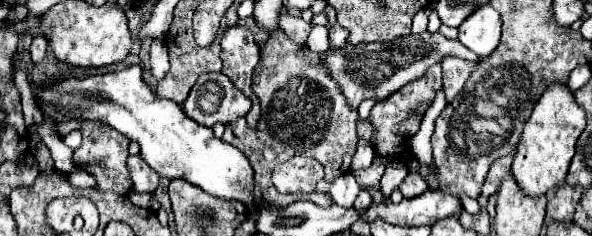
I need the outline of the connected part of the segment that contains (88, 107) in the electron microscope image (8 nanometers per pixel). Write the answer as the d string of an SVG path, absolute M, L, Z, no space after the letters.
M139 64L127 66L121 72L103 76L87 76L83 80L63 80L37 94L43 114L51 120L97 120L141 146L141 158L163 178L183 178L207 194L223 200L239 200L249 208L251 218L259 220L259 206L253 200L253 170L247 156L231 144L217 140L213 130L197 124L183 108L169 98L159 98L143 80Z

